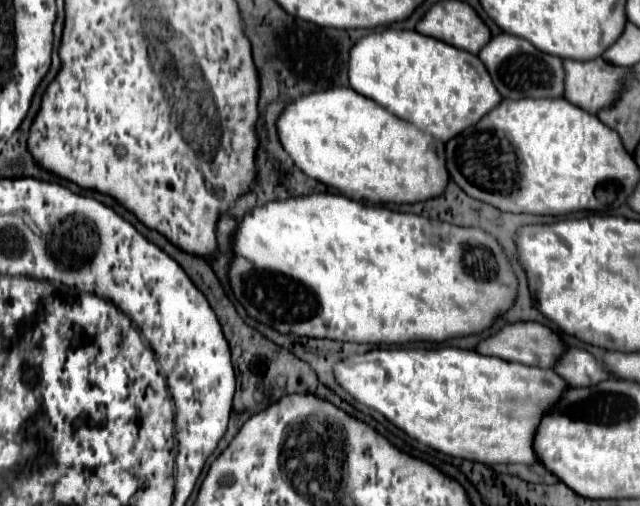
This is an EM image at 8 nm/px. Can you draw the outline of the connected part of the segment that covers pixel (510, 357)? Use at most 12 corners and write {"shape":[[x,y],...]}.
{"shape":[[538,322],[506,324],[478,354],[552,368],[564,344]]}

